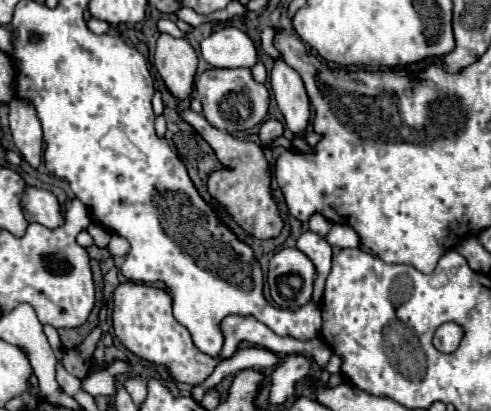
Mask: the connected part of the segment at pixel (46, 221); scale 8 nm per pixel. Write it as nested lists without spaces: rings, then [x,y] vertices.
[[[26,188],[24,216],[28,222],[38,222],[46,228],[58,228],[64,224],[64,214],[56,196],[42,188]]]

